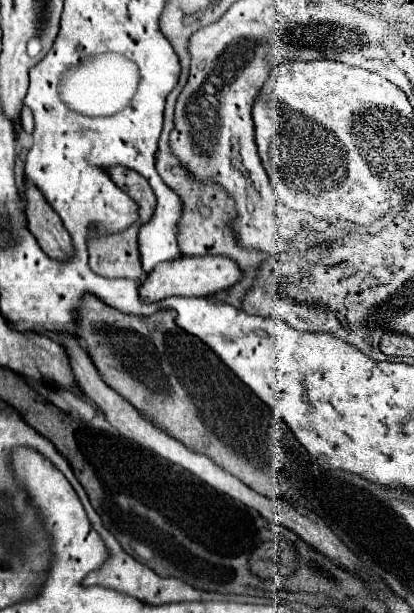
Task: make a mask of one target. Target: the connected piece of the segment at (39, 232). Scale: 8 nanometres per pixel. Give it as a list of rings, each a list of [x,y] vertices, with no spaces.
[[[25,183],[25,199],[27,229],[33,233],[41,249],[53,259],[69,261],[69,257],[73,257],[73,243],[59,215],[53,209],[49,209],[43,195],[37,189],[29,187],[29,183]]]

